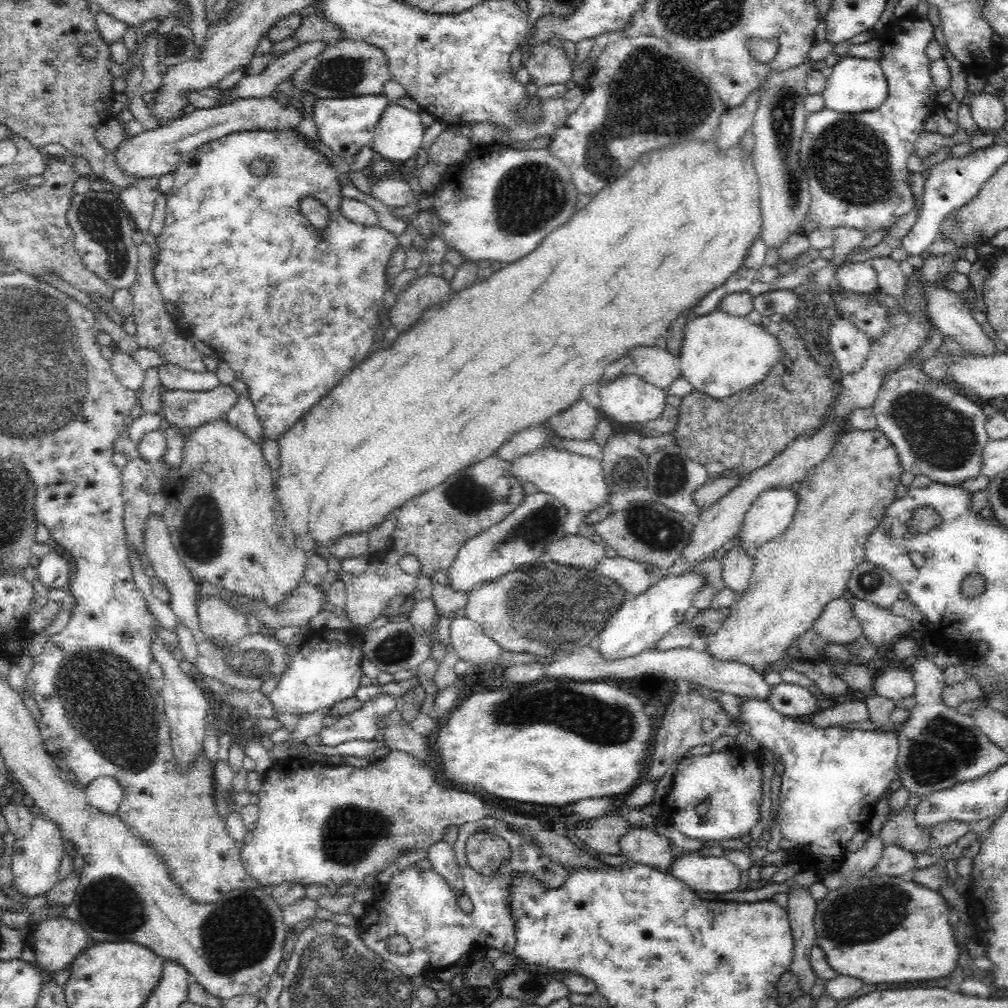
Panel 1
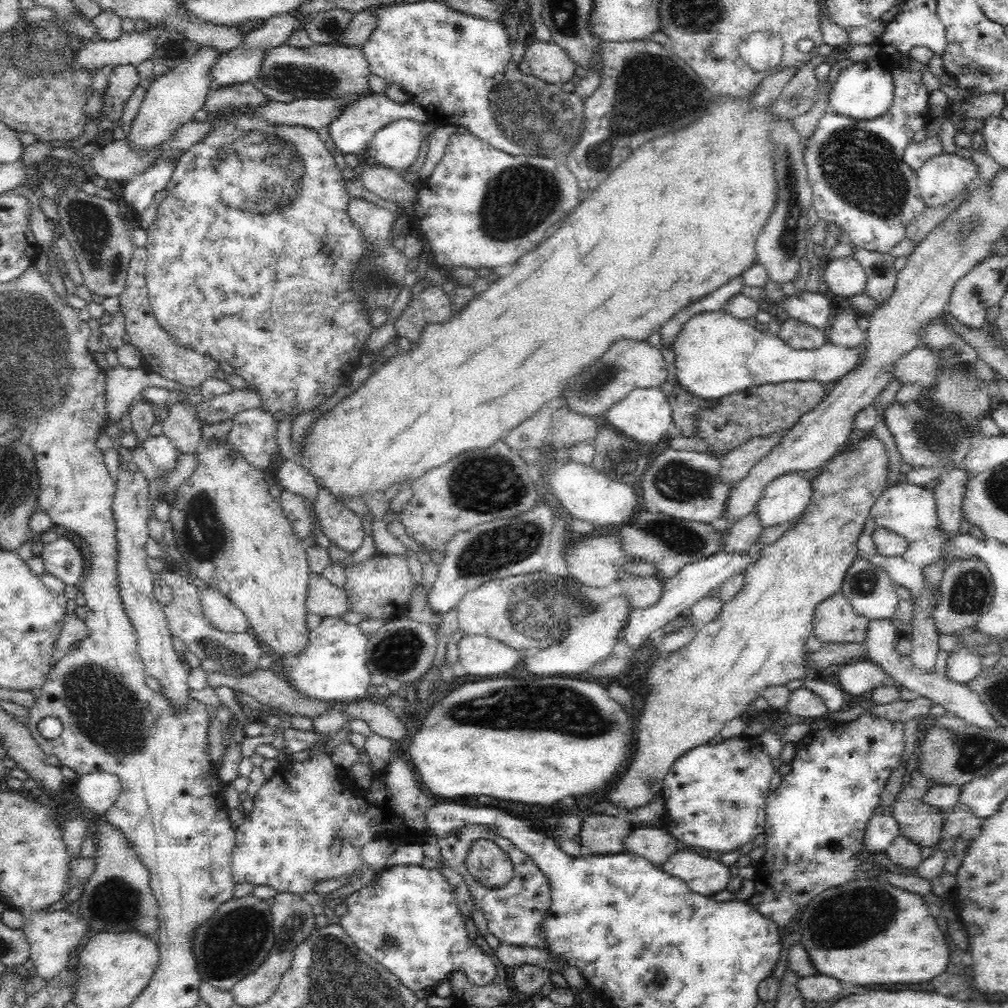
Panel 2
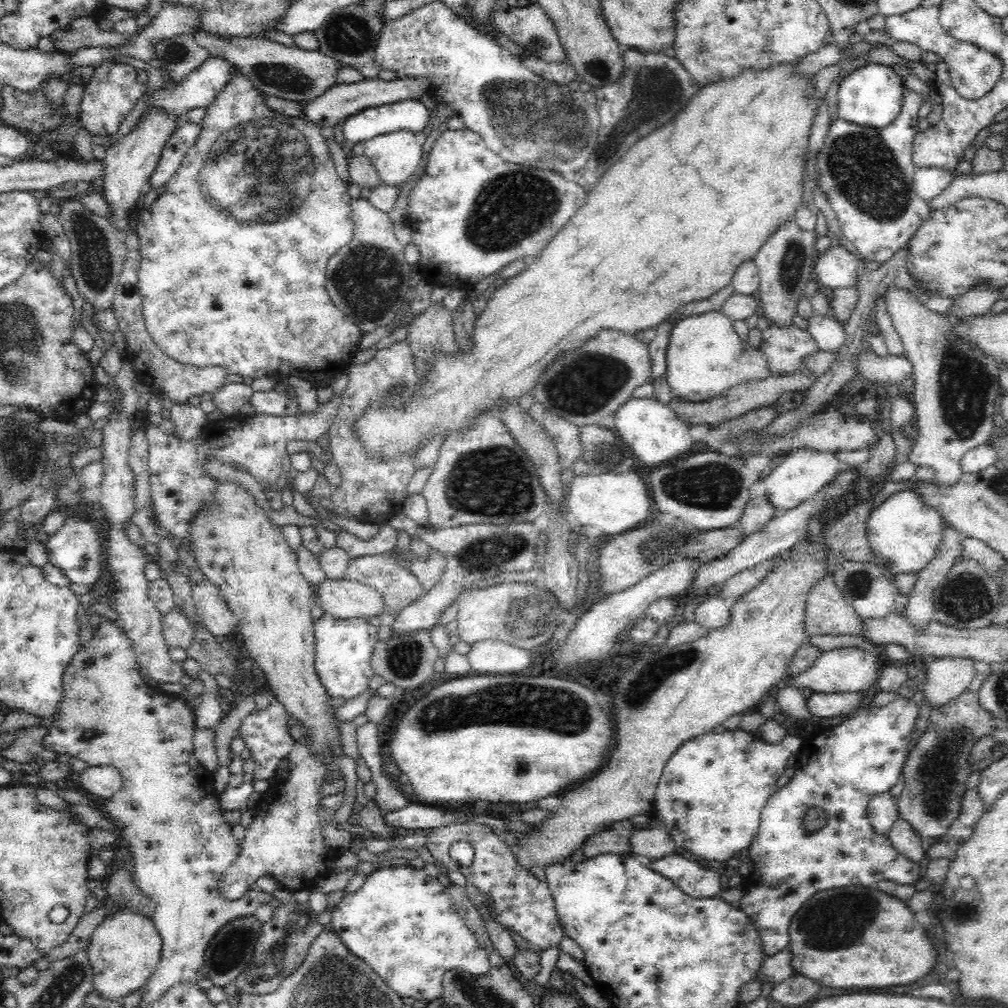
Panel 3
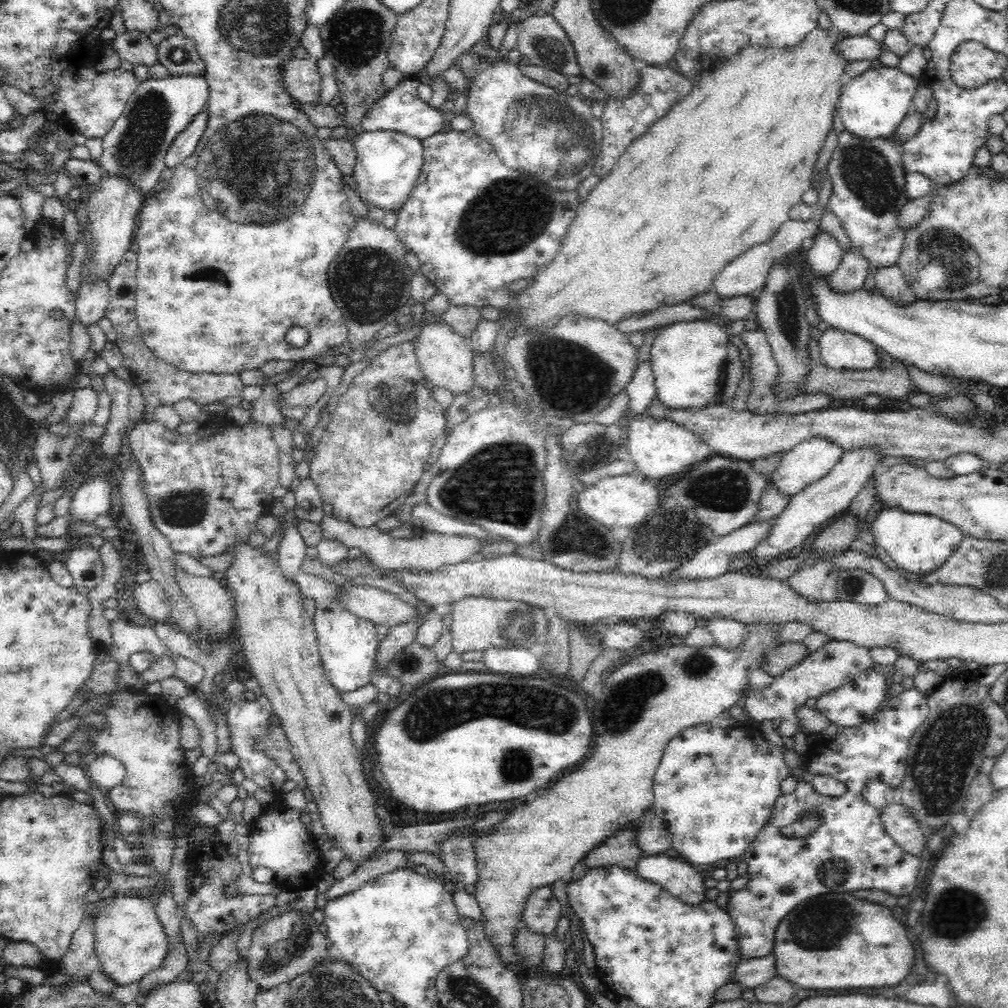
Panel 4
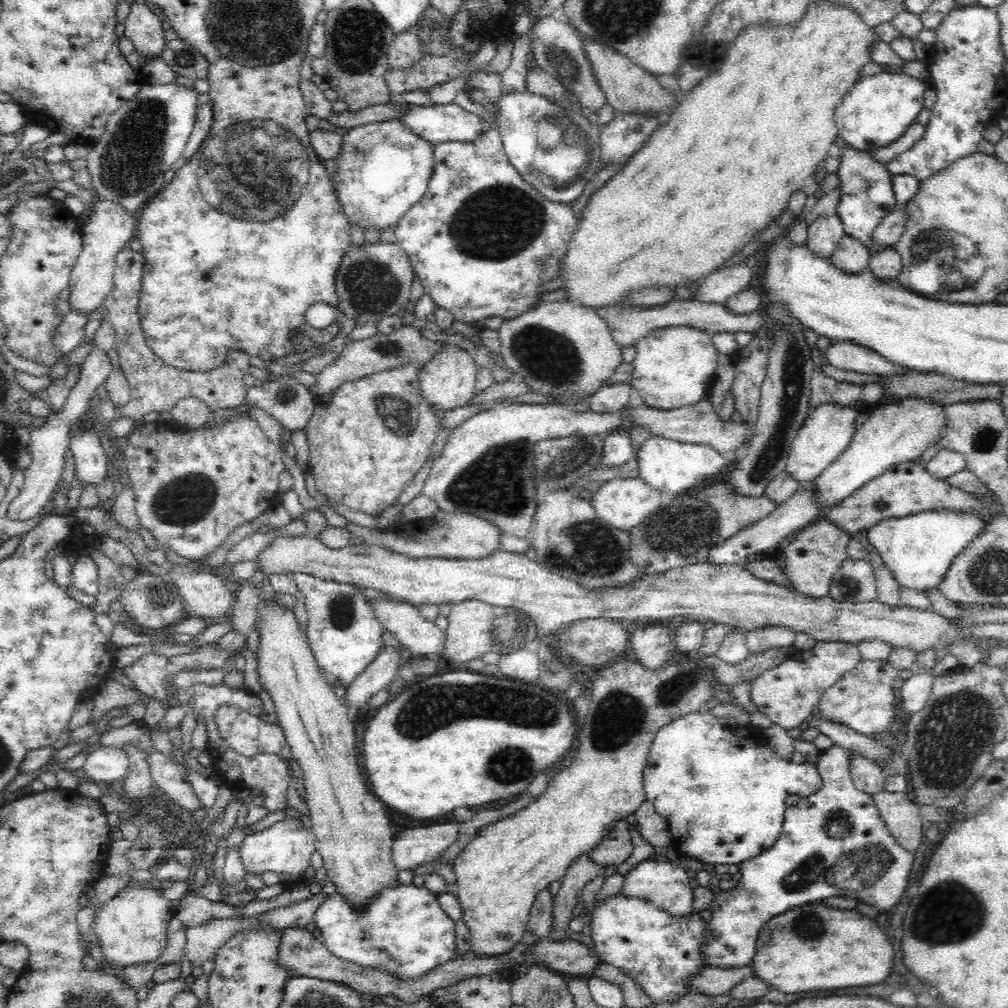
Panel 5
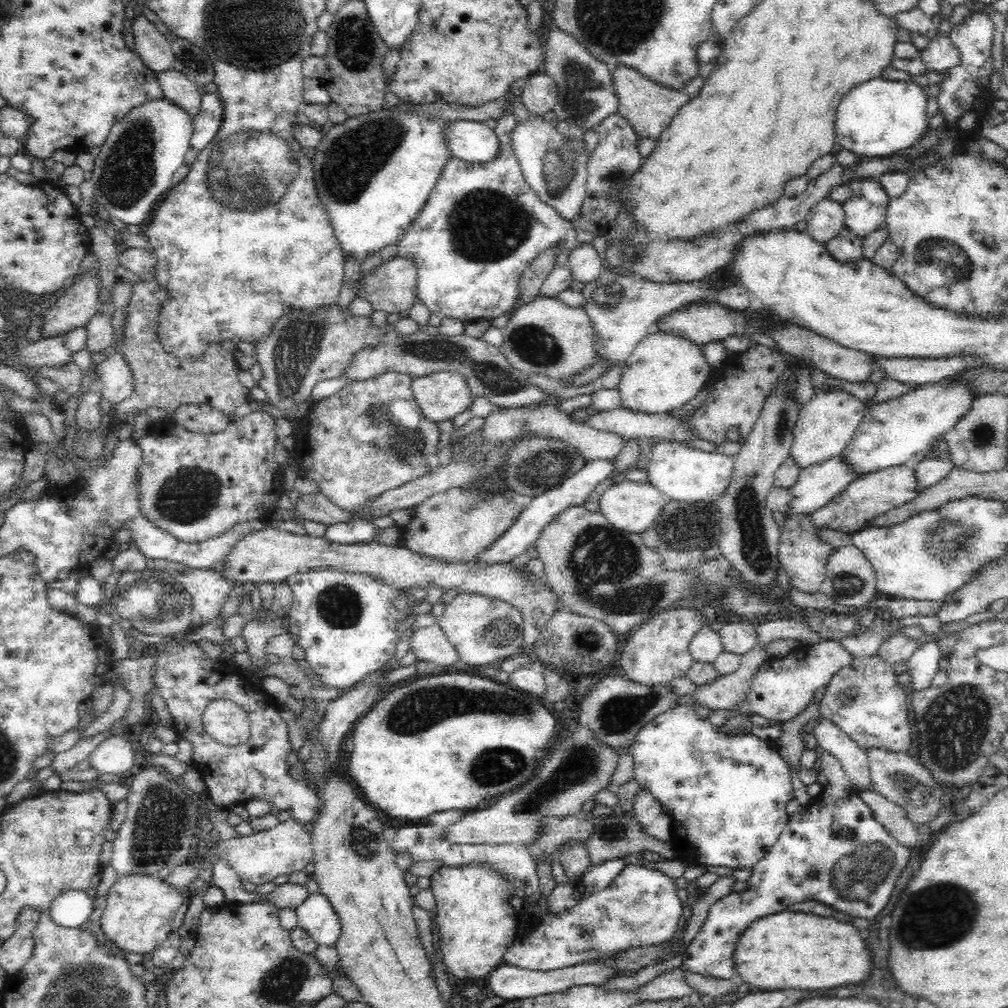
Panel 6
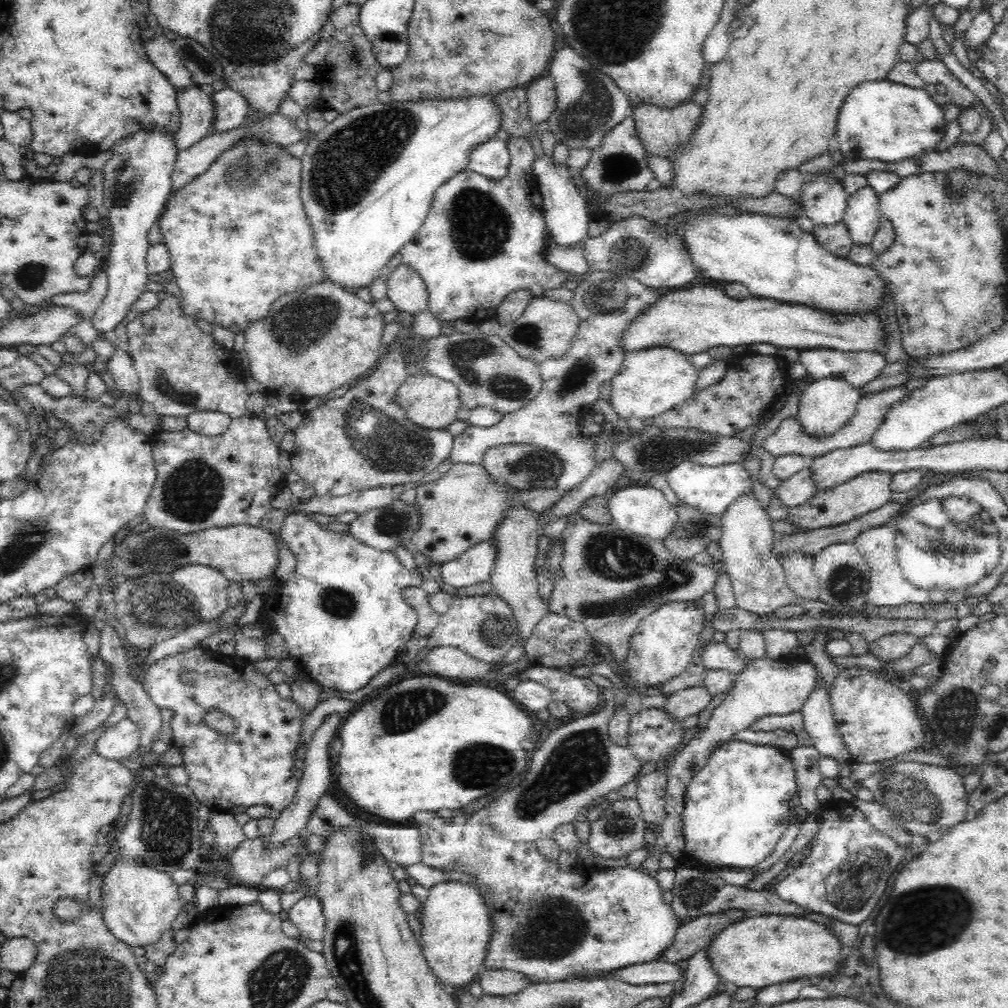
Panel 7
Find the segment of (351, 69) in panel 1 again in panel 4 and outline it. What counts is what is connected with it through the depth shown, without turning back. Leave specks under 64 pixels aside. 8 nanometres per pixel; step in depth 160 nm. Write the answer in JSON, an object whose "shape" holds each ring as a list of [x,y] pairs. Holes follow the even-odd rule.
{"shape":[[[290,56],[281,71],[286,92],[298,103],[318,104],[322,75],[319,73],[317,59]]]}

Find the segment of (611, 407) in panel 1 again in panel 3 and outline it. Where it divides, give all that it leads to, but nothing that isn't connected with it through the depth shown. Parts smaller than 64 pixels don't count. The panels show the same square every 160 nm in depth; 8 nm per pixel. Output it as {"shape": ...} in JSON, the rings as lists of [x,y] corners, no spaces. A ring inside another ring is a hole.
{"shape":[[[632,396],[623,406],[613,413],[614,431],[632,448],[632,453],[644,466],[662,466],[678,456],[694,452],[695,441],[688,440],[688,426],[680,420],[669,405],[662,405],[655,397],[638,398]]]}

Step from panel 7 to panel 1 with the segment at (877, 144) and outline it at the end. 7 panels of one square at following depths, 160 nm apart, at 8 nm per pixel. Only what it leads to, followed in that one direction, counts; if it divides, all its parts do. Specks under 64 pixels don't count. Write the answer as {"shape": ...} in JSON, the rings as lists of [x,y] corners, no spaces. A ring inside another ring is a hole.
{"shape":[[[849,54],[832,58],[826,72],[827,83],[822,91],[824,106],[836,112],[873,111],[886,100],[888,85],[880,63],[877,60],[852,58]]]}

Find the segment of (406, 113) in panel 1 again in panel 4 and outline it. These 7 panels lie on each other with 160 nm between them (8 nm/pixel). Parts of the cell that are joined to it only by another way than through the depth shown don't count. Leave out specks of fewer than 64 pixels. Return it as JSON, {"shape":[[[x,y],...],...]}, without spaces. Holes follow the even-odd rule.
{"shape":[[[402,132],[353,133],[351,136],[357,160],[353,170],[354,180],[358,182],[359,198],[368,204],[376,204],[382,210],[398,208],[409,198],[410,191],[417,183],[424,162],[423,144],[420,139]]]}

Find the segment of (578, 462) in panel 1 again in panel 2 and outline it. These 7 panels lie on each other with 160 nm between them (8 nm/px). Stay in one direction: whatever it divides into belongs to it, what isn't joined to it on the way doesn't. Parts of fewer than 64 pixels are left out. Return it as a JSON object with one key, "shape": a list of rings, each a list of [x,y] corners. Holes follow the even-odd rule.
{"shape":[[[572,460],[565,464],[559,463],[559,466],[549,473],[546,481],[552,493],[556,495],[558,503],[568,511],[573,519],[588,520],[598,526],[610,526],[610,532],[626,524],[630,516],[634,514],[634,508],[641,502],[638,488],[605,478],[594,469],[592,464],[584,465]]]}

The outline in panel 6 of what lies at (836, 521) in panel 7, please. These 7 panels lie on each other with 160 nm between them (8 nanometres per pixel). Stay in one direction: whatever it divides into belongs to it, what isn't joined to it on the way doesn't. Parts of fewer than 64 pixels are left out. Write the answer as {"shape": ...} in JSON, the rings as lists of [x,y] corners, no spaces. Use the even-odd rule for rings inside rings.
{"shape":[[[906,464],[892,466],[850,482],[842,492],[838,493],[838,496],[835,496],[825,507],[811,513],[810,517],[819,528],[831,528],[854,534],[870,527],[871,520],[882,513],[913,501],[922,491],[923,488],[917,485],[916,468],[908,468]]]}

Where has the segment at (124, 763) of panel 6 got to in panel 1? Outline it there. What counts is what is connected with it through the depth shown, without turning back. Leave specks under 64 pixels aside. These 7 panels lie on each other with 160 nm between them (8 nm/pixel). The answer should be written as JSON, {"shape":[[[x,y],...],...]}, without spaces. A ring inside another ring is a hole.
{"shape":[[[95,778],[86,785],[85,793],[89,805],[110,816],[117,815],[123,803],[122,787],[114,778]]]}

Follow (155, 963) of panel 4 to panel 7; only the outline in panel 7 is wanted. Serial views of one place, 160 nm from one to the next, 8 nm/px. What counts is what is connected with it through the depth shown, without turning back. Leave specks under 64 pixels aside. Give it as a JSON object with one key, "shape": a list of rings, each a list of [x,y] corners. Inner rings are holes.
{"shape":[[[136,857],[118,860],[103,879],[102,920],[118,940],[130,947],[154,944],[165,930],[172,928],[172,922],[185,906],[178,887],[172,882],[170,873],[149,868]]]}

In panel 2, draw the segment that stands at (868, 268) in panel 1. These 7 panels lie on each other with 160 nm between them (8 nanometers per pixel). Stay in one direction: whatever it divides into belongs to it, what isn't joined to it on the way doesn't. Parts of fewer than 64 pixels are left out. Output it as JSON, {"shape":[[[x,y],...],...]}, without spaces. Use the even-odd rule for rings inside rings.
{"shape":[[[854,257],[829,261],[822,276],[828,291],[838,296],[854,296],[865,292],[867,276],[864,267]]]}

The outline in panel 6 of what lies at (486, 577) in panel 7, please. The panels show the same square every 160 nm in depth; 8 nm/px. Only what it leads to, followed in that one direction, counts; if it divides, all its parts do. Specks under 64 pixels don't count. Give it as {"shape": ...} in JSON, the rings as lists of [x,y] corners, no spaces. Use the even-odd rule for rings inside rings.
{"shape":[[[616,459],[588,461],[586,466],[577,474],[563,480],[557,487],[548,489],[545,493],[533,498],[526,506],[526,509],[517,514],[510,528],[496,542],[493,542],[485,551],[482,551],[475,560],[481,560],[482,562],[511,562],[516,556],[526,551],[528,546],[534,544],[542,529],[548,526],[562,510],[566,510],[570,506],[583,506],[588,494],[597,487],[603,487],[603,483],[609,479],[609,475],[614,470],[616,470]]]}

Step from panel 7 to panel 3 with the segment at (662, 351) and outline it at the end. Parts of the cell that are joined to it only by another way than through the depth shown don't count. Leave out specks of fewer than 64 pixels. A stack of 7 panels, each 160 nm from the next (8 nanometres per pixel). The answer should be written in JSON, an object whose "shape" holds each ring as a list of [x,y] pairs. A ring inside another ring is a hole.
{"shape":[[[721,310],[706,311],[678,320],[678,324],[671,332],[670,344],[667,345],[668,368],[665,373],[671,392],[676,397],[690,402],[705,402],[724,394],[732,386],[740,386],[745,382],[759,381],[772,376],[760,346],[755,349],[748,344],[748,340],[742,343],[734,323]]]}

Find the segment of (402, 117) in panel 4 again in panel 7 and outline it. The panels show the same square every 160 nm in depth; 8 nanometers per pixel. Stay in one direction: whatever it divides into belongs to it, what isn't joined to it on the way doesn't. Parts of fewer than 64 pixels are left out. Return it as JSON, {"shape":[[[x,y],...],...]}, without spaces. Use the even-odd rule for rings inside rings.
{"shape":[[[494,136],[470,151],[466,168],[487,179],[498,180],[506,174],[508,164],[510,164],[510,153],[507,141]]]}

